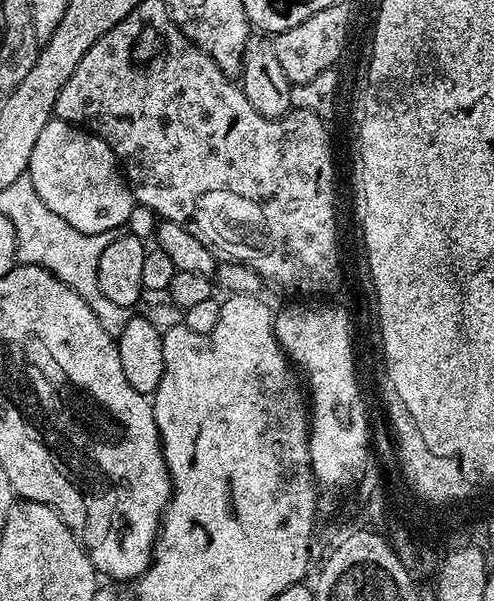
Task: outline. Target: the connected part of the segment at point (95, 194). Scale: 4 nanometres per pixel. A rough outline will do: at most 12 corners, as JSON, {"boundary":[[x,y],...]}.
{"boundary":[[53,119],[34,191],[70,227],[127,226],[132,191],[104,140]]}

